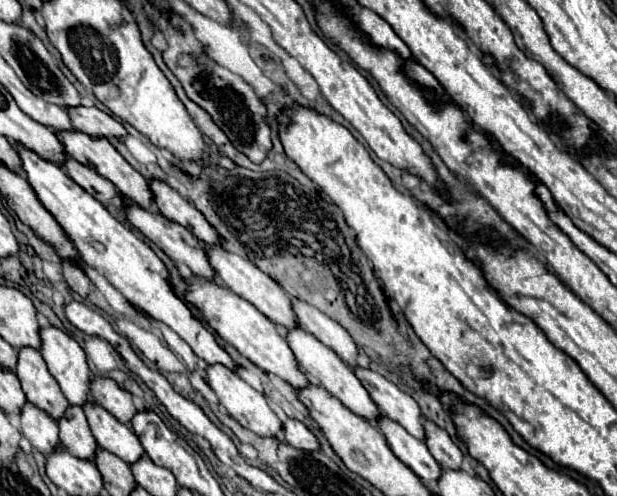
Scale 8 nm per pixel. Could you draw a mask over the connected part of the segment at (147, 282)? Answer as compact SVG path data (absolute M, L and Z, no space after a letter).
M19 146L17 152L23 160L27 182L33 186L41 204L55 216L55 220L61 224L65 234L73 240L83 262L89 264L91 268L95 268L99 274L103 274L131 304L135 304L145 314L153 316L155 320L167 324L207 364L223 364L225 368L237 372L239 364L227 354L225 348L221 348L217 344L215 334L211 334L201 324L201 320L197 320L193 316L191 308L175 294L175 290L169 282L169 270L157 258L157 254L141 238L137 238L127 226L123 226L119 220L115 220L101 202L97 202L89 192L85 192L59 166L55 166L47 160L41 160L35 152L31 152L23 146Z

